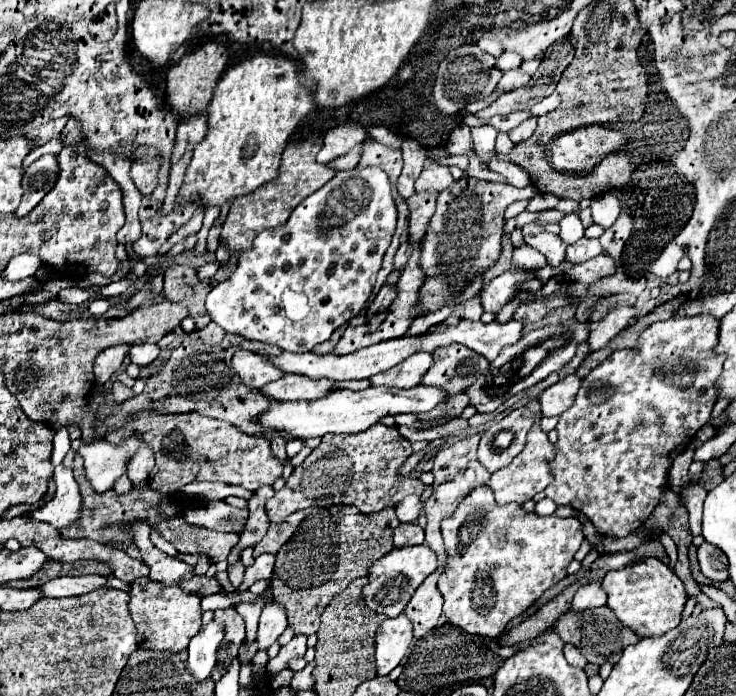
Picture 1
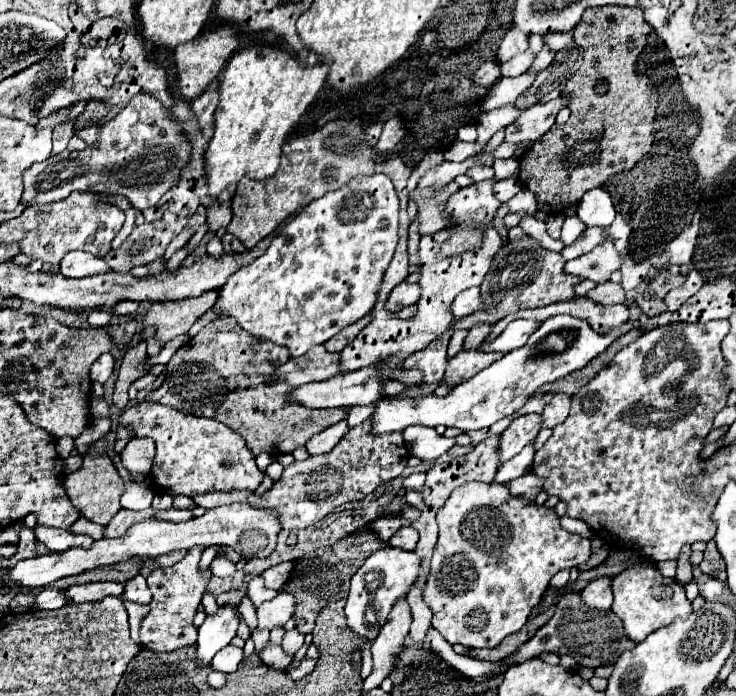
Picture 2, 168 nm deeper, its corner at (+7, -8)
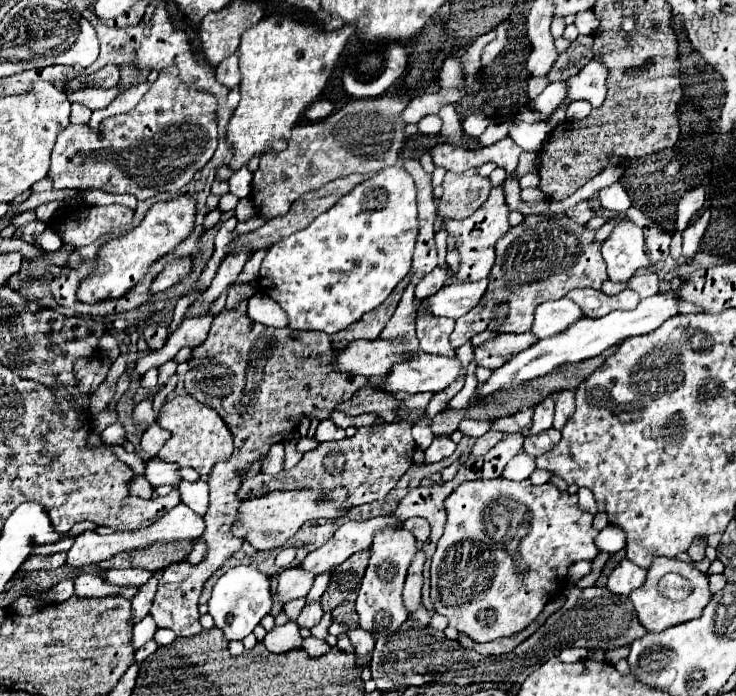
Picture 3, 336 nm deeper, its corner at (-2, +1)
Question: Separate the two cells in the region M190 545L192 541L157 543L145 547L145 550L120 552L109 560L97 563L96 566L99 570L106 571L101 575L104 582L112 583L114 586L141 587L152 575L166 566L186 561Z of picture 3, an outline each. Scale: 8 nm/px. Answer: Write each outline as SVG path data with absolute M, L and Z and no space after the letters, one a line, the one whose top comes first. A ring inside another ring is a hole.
M175 541L169 543L157 543L157 545L145 547L145 550L133 550L120 552L97 563L99 570L140 568L153 571L157 574L166 566L175 562L186 561L192 541Z
M140 568L110 569L101 575L104 582L112 583L114 586L136 586L141 587L154 575L153 571Z

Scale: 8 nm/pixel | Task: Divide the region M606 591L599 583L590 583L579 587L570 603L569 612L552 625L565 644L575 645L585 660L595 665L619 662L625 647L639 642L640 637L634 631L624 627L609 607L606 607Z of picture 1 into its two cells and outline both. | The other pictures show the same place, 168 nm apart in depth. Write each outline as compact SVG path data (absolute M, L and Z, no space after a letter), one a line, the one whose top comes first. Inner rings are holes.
M590 583L579 587L570 603L569 611L580 613L587 609L606 606L606 591L599 583Z
M606 606L587 609L580 613L569 611L559 617L552 626L565 644L575 645L585 656L585 660L599 666L605 663L612 663L614 666L619 662L623 649L640 640L640 637L628 627L624 627L613 611Z

